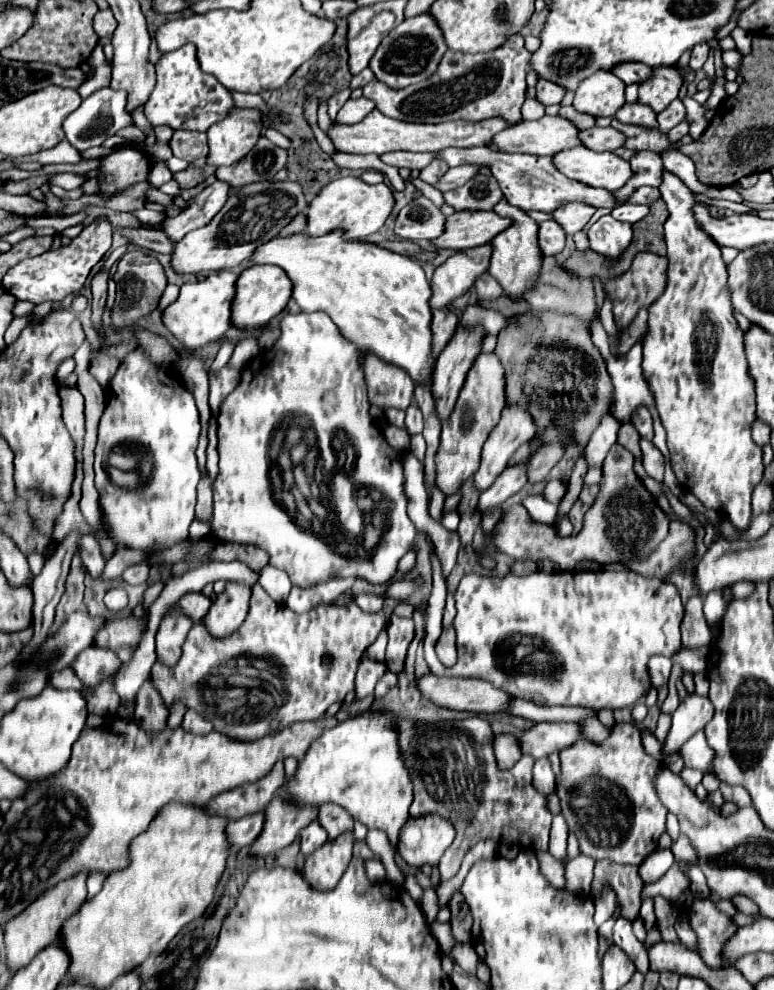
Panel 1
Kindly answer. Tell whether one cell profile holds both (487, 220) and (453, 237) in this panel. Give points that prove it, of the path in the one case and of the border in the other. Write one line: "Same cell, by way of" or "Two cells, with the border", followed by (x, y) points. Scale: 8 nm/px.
Same cell, by way of (467, 223)

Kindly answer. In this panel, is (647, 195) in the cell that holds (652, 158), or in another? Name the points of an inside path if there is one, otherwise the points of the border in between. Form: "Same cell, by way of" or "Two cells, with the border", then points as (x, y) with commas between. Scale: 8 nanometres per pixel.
Two cells, with the border (623, 203), (639, 187), (655, 186), (659, 188)

